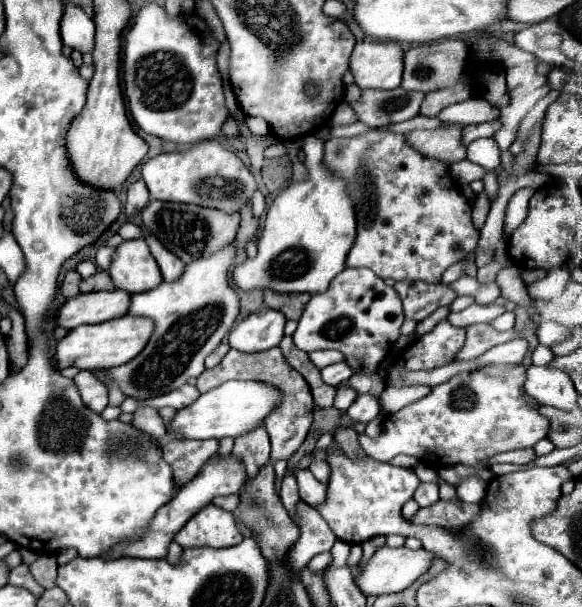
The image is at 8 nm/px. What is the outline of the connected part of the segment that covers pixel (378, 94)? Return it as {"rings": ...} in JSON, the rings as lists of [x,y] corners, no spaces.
{"rings":[[[404,88],[362,90],[360,98],[356,102],[350,102],[350,108],[358,120],[372,128],[378,128],[418,116],[422,98],[422,92],[408,92]]]}

